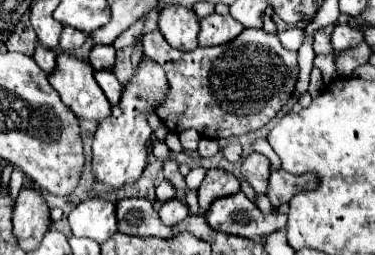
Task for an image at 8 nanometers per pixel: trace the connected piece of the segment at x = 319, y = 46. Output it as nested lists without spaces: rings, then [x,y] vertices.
[[[327,25],[325,29],[321,29],[321,31],[317,31],[315,33],[315,53],[319,55],[319,53],[335,53],[333,51],[333,47],[331,47],[331,41],[329,41],[329,37],[331,37],[331,34],[335,28],[335,25]]]

